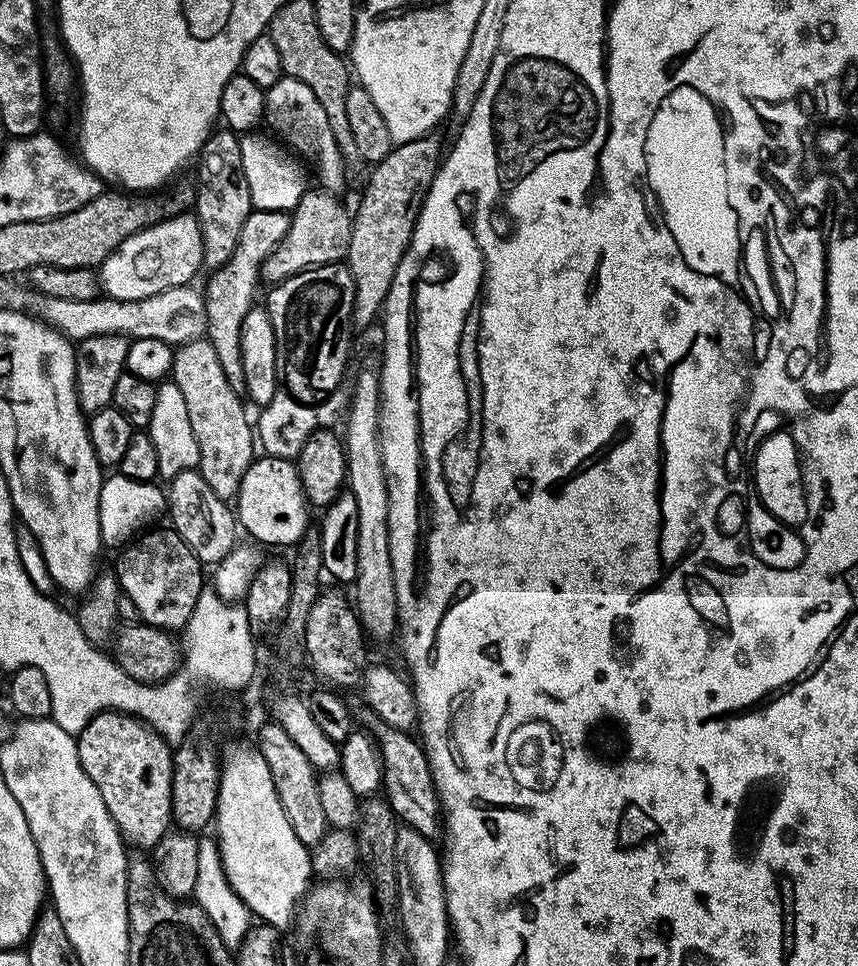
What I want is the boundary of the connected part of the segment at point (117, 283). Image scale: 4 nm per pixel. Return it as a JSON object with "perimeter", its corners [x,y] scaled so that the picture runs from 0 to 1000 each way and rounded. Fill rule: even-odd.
{"perimeter":[[[207,220],[147,246],[114,277],[120,303],[132,311],[163,312],[203,296],[220,295],[237,276],[234,236],[225,220]]]}

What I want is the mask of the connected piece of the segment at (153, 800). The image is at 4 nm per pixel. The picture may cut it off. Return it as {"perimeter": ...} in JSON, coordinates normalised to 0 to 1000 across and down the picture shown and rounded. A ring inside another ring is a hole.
{"perimeter":[[[115,737],[89,763],[89,771],[96,797],[114,814],[141,865],[155,879],[176,880],[200,853],[202,775],[196,767],[148,737]]]}

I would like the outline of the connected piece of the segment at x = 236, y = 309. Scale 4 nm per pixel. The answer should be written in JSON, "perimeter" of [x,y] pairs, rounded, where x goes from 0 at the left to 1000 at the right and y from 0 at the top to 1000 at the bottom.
{"perimeter":[[[300,215],[287,226],[282,234],[282,242],[277,242],[277,255],[273,255],[273,263],[258,277],[251,278],[242,290],[242,295],[237,295],[238,312],[240,313],[240,350],[245,358],[249,358],[249,366],[254,366],[254,375],[263,386],[263,395],[277,407],[284,406],[284,388],[282,387],[282,333],[287,333],[287,325],[300,314],[298,297],[304,297],[303,276],[310,267],[321,259],[322,253],[333,246],[333,238],[338,238],[339,223],[324,217],[305,217]]]}

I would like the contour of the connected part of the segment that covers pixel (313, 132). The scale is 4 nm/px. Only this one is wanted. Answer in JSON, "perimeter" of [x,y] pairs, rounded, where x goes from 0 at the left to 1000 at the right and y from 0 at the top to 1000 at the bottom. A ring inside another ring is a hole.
{"perimeter":[[[330,78],[324,85],[319,85],[319,89],[310,92],[307,127],[314,128],[318,133],[316,136],[341,158],[364,169],[364,174],[373,185],[372,194],[376,198],[400,200],[403,167],[396,158],[394,147],[389,147],[389,135],[385,135],[385,125],[380,123],[380,114],[375,114],[375,106],[371,106],[371,101],[361,94],[361,89],[357,89],[357,85],[347,85],[347,81]]]}

